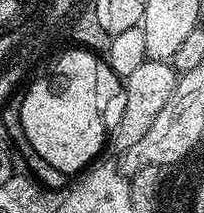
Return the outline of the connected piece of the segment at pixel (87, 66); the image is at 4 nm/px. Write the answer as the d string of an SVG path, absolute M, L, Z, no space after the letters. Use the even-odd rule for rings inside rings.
M80 47L66 48L61 54L63 54L62 57L50 67L49 74L47 74L46 77L39 78L38 81L26 91L25 98L23 98L21 101L21 121L19 121L19 128L21 128L21 130L23 130L27 135L27 139L31 143L31 147L35 147L35 151L39 151L39 155L43 159L47 159L47 163L51 163L51 167L55 167L67 175L73 175L73 173L77 172L77 174L80 174L86 167L92 166L94 162L98 160L96 157L100 155L101 148L106 148L107 121L105 125L105 112L108 111L109 104L111 104L112 101L116 99L116 97L118 100L119 94L122 92L123 85L117 74L113 72L113 68L110 67L108 60L106 60L104 56L98 55L90 50L82 49Z

